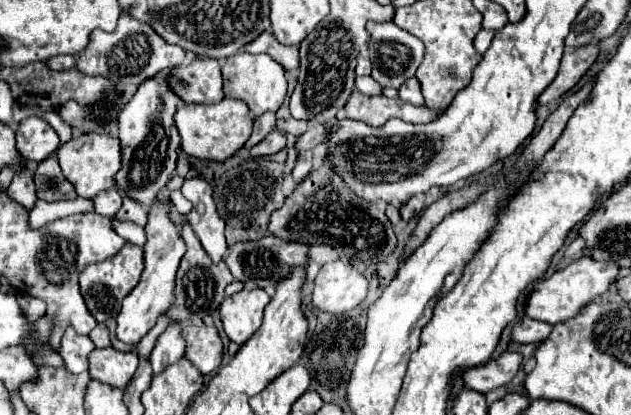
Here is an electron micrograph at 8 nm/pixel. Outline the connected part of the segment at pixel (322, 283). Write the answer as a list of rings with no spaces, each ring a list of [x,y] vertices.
[[[334,261],[322,265],[314,281],[312,303],[320,311],[346,313],[358,307],[368,293],[368,279],[350,263]]]

